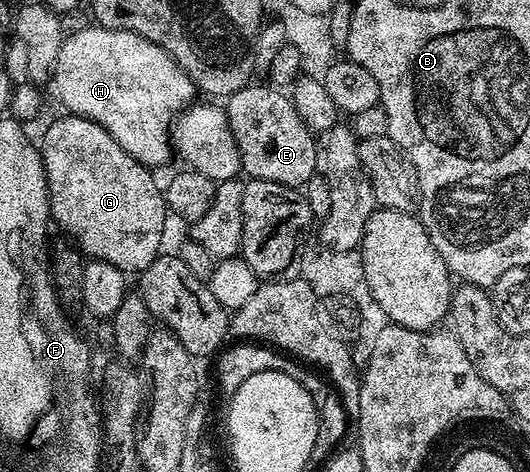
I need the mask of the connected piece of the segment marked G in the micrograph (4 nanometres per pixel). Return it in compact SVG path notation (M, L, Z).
M69 113L68 122L53 124L51 133L41 138L43 167L47 177L47 191L51 201L51 217L64 235L72 239L88 259L113 264L128 276L138 276L158 258L163 246L163 229L169 211L164 191L155 183L150 169L142 166L101 124Z

